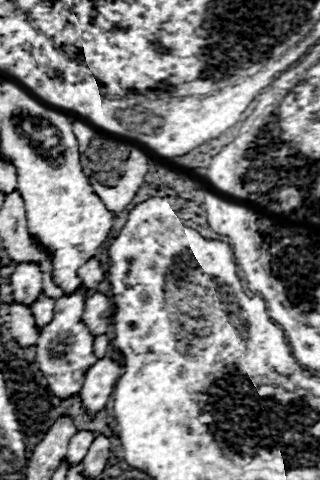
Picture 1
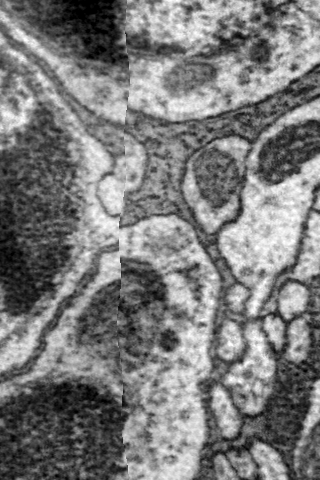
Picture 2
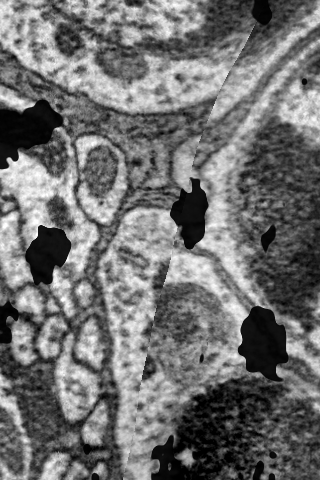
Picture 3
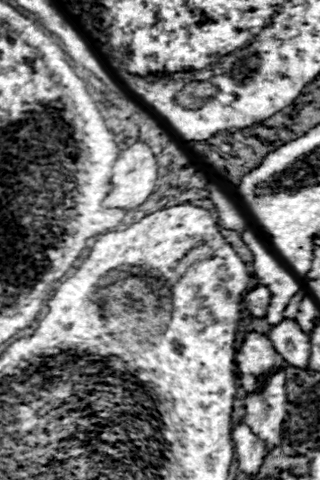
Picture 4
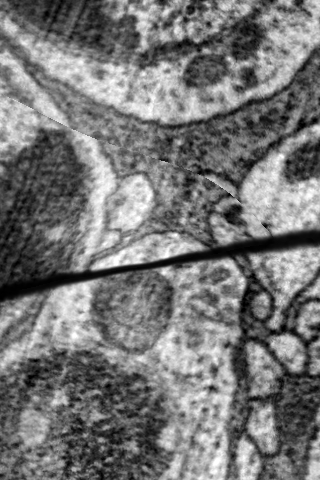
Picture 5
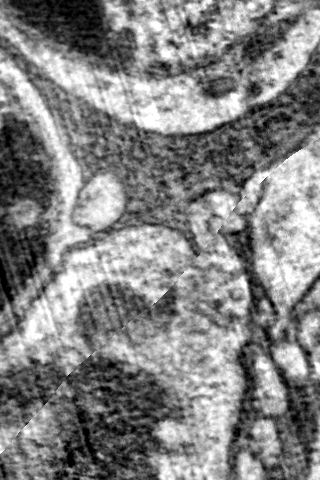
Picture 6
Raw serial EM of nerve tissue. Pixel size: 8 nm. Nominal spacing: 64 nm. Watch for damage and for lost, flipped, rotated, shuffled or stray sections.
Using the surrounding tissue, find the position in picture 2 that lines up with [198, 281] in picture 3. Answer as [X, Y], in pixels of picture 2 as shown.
[112, 276]

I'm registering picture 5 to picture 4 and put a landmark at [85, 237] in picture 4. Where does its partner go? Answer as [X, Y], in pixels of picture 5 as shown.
[90, 262]

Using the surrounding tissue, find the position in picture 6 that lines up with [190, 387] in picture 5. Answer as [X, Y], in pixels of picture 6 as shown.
[191, 383]

